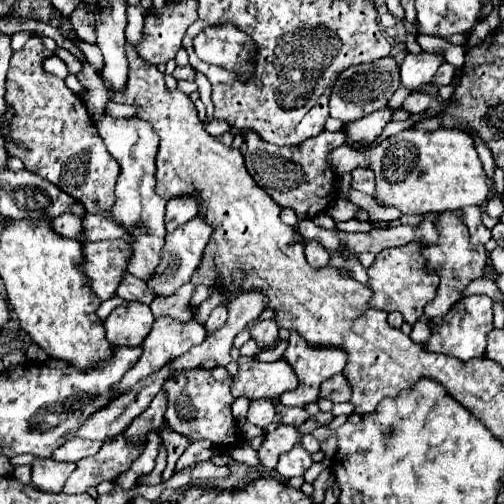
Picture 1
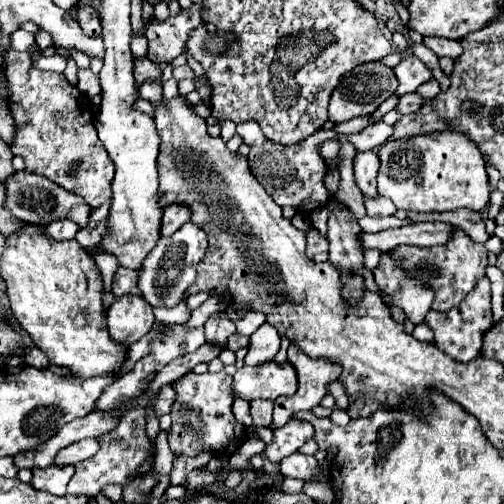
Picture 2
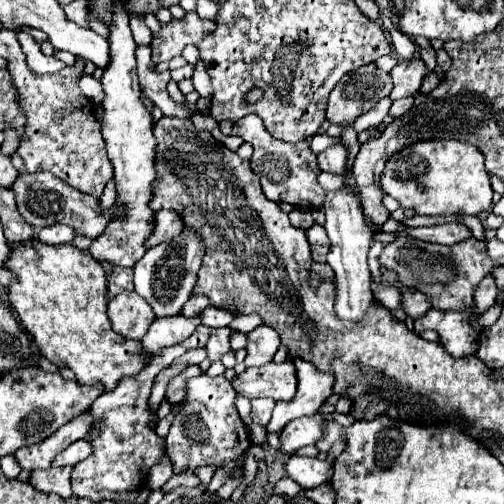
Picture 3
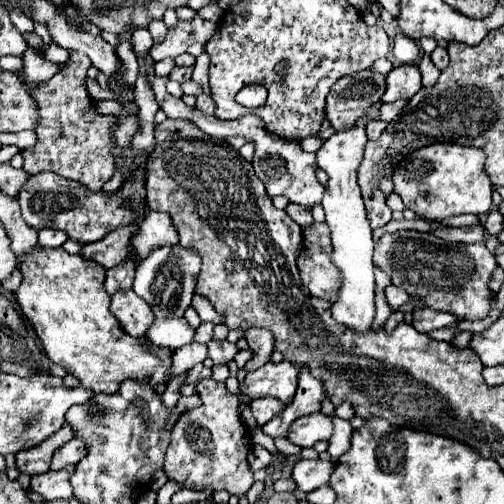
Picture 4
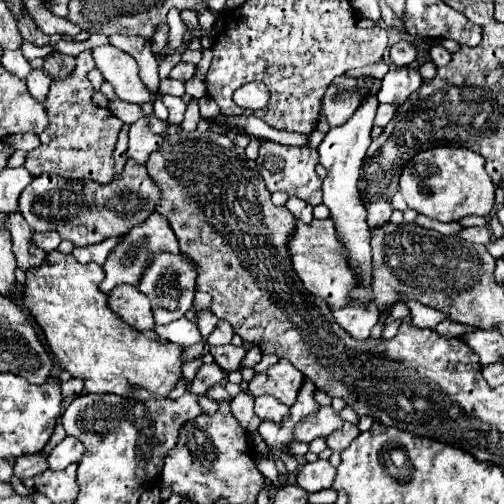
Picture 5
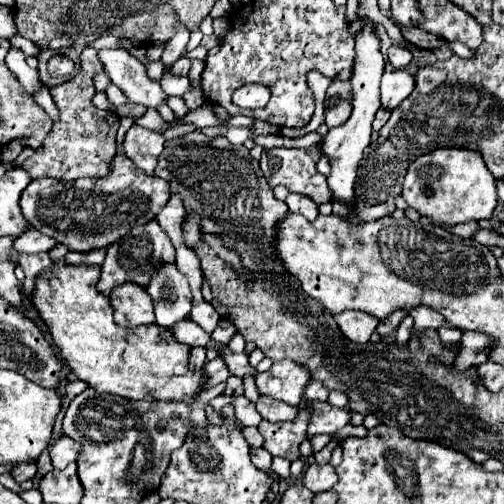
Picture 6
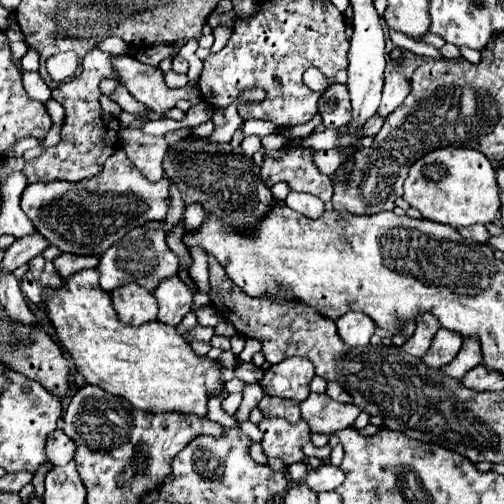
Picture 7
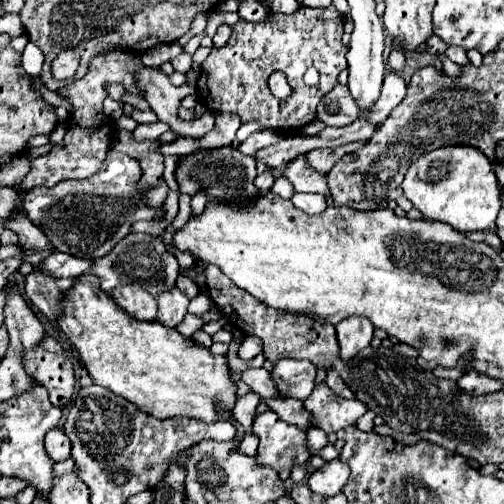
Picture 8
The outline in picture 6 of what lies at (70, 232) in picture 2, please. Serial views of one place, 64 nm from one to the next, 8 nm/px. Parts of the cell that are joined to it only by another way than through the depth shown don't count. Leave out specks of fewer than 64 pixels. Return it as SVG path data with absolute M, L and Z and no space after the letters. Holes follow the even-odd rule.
M34 228L26 230L22 236L18 236L14 240L14 262L18 254L38 254L38 252L48 252L56 246L56 240L52 240L50 236L44 236L40 232L36 232Z

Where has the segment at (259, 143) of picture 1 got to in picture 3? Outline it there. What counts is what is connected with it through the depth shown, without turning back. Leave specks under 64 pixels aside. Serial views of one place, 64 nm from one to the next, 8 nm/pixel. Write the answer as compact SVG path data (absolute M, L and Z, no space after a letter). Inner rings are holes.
M244 116L244 120L238 120L234 124L232 132L252 144L254 154L250 158L250 166L252 166L252 172L260 178L262 190L268 200L286 202L298 208L322 206L326 192L318 184L320 168L316 162L316 154L310 150L308 140L302 140L296 144L284 144L282 140L276 140L274 136L268 136L268 132L264 132L264 124L258 116Z

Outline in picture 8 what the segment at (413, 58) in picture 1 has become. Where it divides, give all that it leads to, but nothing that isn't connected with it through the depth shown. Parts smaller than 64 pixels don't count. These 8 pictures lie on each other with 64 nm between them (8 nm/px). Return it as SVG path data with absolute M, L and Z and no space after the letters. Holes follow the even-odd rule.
M388 72L384 78L384 86L382 86L382 96L380 100L372 106L372 112L368 112L368 120L372 124L382 124L388 114L404 100L406 96L406 82L402 76Z

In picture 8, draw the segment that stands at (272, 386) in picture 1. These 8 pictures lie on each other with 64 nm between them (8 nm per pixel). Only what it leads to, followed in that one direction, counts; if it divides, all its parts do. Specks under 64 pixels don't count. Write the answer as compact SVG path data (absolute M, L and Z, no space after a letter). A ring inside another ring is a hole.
M278 360L272 368L272 380L276 382L276 390L280 396L290 396L296 400L306 400L306 396L314 388L316 366L310 360Z

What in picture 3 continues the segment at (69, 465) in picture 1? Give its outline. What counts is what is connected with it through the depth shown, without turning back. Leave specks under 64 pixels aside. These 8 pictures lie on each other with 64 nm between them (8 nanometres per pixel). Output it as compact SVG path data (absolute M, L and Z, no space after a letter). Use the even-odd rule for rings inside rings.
M72 466L34 470L32 478L30 478L30 484L40 492L54 492L62 498L68 498L72 494L70 474L72 474Z

